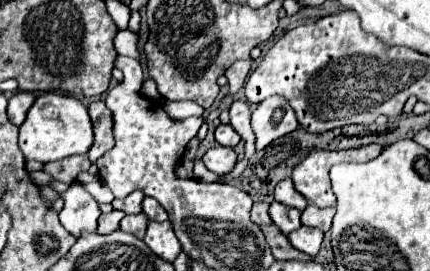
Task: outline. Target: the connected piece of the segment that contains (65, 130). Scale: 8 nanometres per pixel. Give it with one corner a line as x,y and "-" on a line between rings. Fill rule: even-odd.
55,91
41,93
33,107
27,113
27,119
19,127
19,147
25,155
25,161
59,161
69,155
85,155
93,145
93,127
91,117
83,103
75,97
67,97

